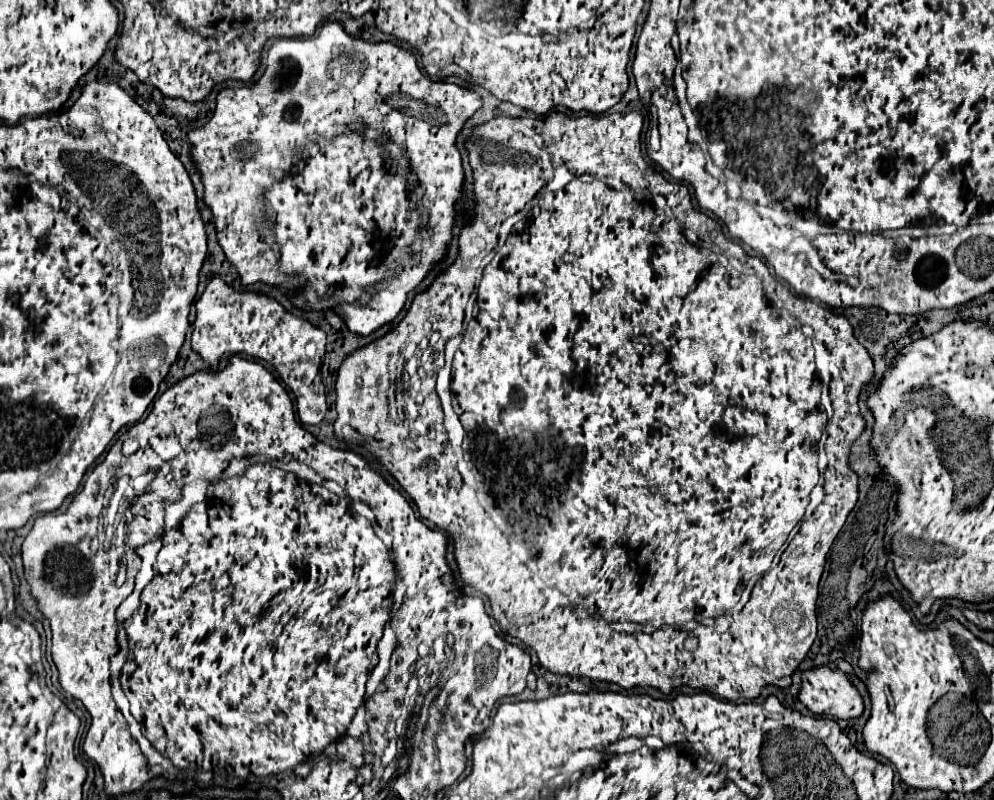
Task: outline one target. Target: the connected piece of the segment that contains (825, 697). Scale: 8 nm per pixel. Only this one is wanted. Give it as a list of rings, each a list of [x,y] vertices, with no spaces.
[[[817,666],[803,672],[799,702],[817,716],[841,720],[853,720],[863,712],[863,698],[853,688],[849,676],[827,666]]]

